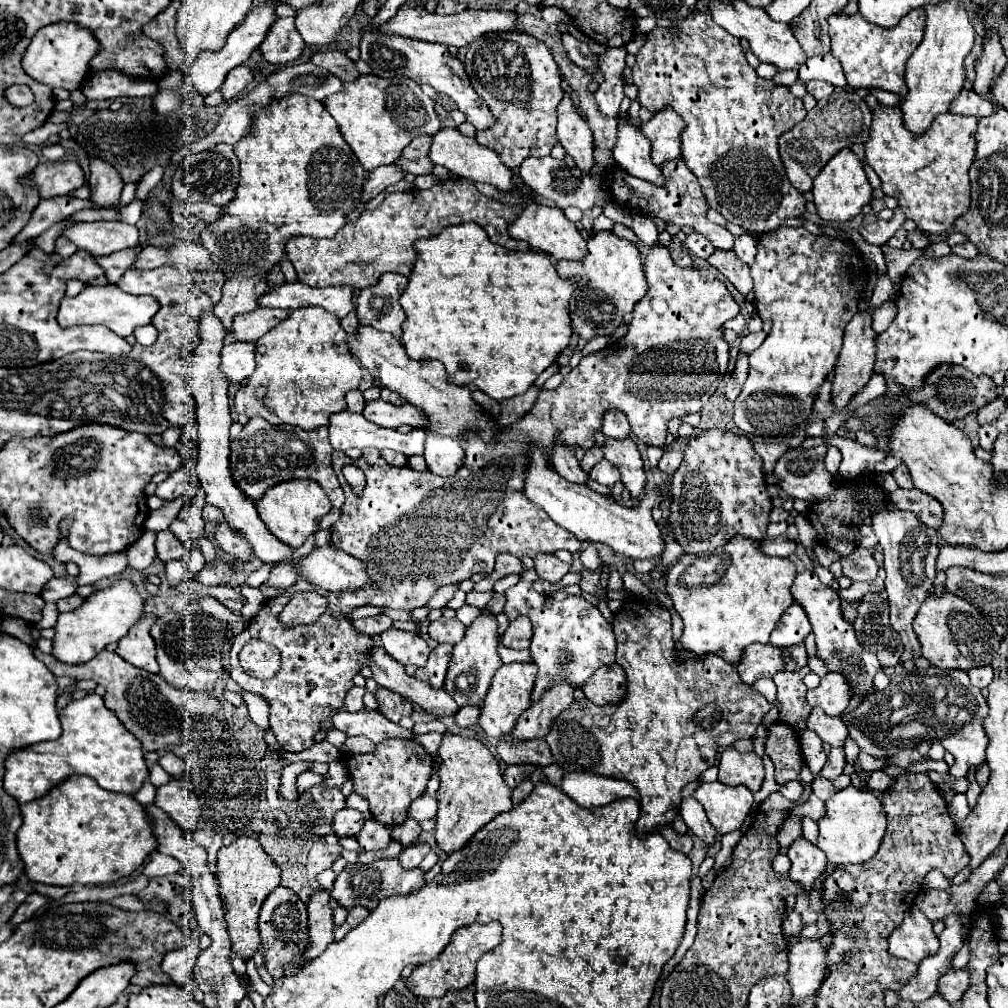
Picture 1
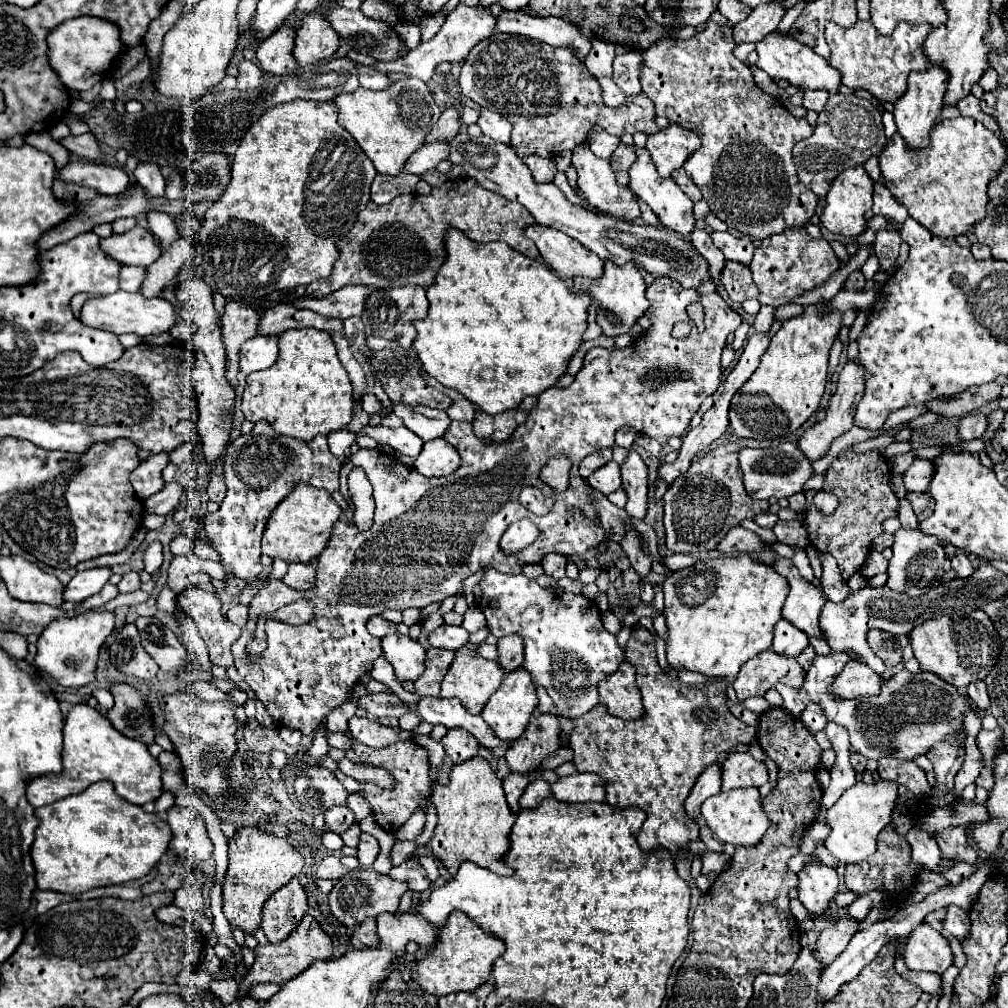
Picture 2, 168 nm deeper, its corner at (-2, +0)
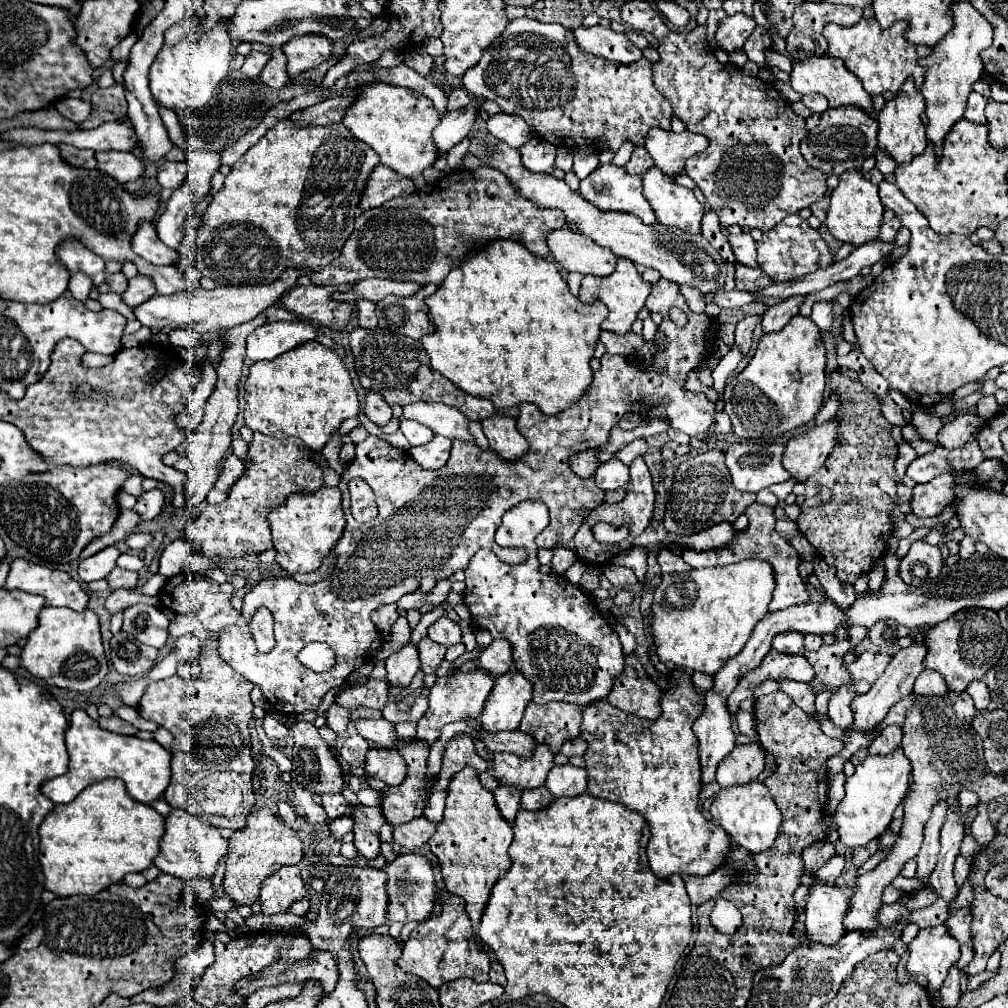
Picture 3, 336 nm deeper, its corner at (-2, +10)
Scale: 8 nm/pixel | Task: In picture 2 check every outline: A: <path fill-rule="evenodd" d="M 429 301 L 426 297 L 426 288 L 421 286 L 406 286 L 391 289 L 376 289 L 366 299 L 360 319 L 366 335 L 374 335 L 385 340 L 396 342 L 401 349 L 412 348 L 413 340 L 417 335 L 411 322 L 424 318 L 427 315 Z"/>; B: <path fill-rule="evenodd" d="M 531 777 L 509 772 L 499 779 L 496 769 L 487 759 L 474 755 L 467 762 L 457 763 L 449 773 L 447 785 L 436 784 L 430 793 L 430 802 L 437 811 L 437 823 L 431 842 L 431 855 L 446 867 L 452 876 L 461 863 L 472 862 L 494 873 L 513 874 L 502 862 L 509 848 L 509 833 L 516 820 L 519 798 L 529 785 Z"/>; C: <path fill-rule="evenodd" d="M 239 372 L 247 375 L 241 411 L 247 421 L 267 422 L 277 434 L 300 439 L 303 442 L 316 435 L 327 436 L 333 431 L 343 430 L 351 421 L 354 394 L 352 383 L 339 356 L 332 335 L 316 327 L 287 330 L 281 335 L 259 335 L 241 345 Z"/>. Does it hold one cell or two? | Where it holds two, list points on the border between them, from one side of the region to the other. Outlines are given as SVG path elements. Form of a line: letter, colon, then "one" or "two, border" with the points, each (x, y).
A: one
B: two, border (502, 779), (502, 789), (505, 794), (506, 803), (515, 812)
C: two, border (278, 336), (278, 352), (274, 362), (270, 366), (251, 372), (247, 376)

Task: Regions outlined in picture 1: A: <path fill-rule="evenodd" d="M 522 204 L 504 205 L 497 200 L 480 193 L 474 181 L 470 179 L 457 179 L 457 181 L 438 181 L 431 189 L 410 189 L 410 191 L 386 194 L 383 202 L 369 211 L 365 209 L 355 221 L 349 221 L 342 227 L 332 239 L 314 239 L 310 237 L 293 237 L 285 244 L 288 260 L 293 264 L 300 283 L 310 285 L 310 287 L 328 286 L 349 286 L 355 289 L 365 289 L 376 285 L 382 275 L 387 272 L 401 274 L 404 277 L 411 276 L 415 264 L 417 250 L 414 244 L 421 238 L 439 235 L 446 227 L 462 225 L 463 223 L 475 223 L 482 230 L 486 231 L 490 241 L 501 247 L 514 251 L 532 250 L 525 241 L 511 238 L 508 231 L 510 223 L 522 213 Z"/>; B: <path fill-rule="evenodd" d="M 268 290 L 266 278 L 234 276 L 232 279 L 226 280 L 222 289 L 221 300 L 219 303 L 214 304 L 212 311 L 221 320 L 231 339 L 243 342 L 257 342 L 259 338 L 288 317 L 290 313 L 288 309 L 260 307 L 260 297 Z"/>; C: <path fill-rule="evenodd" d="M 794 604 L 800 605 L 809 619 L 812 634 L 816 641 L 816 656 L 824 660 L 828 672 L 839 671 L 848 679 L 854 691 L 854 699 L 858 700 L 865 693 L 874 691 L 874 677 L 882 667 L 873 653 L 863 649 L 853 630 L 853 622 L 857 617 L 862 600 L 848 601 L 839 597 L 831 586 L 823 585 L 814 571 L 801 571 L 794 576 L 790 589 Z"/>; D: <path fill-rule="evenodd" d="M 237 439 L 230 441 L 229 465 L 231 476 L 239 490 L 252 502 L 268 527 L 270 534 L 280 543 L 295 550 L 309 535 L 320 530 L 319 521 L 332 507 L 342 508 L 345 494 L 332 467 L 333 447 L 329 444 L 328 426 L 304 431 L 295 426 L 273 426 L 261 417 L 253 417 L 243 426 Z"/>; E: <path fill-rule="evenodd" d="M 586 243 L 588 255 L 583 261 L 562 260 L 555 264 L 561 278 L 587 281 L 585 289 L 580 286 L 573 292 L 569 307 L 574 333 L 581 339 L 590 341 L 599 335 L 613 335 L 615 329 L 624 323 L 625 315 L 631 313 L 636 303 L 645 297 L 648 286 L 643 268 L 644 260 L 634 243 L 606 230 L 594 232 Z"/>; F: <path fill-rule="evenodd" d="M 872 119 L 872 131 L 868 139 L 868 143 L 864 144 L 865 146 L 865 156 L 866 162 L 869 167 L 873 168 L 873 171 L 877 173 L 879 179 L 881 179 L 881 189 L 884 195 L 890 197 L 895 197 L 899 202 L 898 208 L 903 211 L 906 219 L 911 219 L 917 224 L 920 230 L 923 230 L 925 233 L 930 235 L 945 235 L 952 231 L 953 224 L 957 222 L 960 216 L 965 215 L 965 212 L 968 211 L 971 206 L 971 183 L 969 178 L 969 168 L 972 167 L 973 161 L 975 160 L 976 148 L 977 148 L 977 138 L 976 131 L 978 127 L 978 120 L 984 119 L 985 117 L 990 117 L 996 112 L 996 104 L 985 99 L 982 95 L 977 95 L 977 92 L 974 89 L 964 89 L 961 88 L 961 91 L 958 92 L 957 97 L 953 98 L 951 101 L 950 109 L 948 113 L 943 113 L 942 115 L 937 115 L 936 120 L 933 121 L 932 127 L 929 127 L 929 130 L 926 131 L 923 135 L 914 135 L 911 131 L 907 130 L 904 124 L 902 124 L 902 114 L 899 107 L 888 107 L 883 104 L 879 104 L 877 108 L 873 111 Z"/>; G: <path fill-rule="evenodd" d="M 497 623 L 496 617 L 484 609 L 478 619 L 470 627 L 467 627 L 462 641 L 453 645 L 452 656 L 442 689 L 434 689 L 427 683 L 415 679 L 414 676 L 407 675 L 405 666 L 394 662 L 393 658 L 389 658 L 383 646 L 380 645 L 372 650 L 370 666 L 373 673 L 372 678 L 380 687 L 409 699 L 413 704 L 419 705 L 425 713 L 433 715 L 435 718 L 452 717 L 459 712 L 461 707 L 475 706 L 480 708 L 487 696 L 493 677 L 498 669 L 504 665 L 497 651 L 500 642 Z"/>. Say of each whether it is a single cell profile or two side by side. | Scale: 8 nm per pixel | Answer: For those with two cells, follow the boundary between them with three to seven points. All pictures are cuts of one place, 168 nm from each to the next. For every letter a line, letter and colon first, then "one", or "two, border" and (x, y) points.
A: one
B: two, border (259, 307), (257, 306), (248, 312), (239, 313), (232, 321), (232, 331), (230, 334)
C: two, border (840, 598), (839, 610), (841, 616), (852, 624)
D: two, border (256, 505), (271, 486), (292, 477), (308, 477), (321, 487), (333, 506)
E: one
F: two, border (949, 112), (972, 115), (977, 120)
G: two, border (442, 687), (452, 697), (460, 707)

